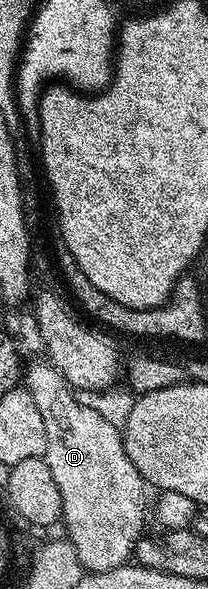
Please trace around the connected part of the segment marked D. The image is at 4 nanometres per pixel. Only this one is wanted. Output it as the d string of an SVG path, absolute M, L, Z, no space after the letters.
M51 362L27 364L22 375L23 386L34 397L38 413L46 425L46 453L42 458L50 465L50 473L62 493L62 527L65 527L68 542L74 545L78 561L85 572L109 571L125 566L133 558L136 542L144 531L144 479L134 469L134 461L124 448L124 437L119 426L116 427L104 415L99 415L92 407L83 403L81 396L66 381L66 377Z

